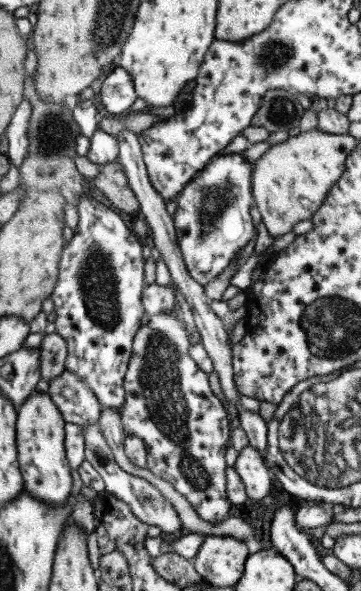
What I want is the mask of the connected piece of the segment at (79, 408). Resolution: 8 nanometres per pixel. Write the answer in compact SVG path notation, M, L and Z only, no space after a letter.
M62 371L49 382L47 393L66 423L97 424L102 406L88 383L72 371Z

